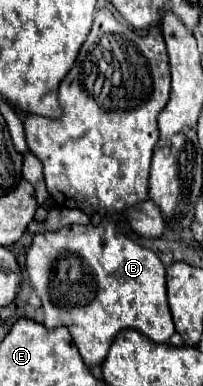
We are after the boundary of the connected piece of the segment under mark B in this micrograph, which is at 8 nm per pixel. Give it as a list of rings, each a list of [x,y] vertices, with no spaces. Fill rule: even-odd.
[[[104,222],[104,226],[74,224],[74,226],[64,226],[62,230],[56,230],[56,232],[36,234],[26,254],[26,272],[28,272],[30,284],[34,286],[36,294],[42,300],[44,326],[46,328],[66,326],[86,366],[102,364],[114,336],[124,328],[134,328],[140,334],[148,336],[152,342],[168,342],[170,336],[176,332],[172,314],[168,308],[164,264],[152,250],[136,244],[112,222]]]

